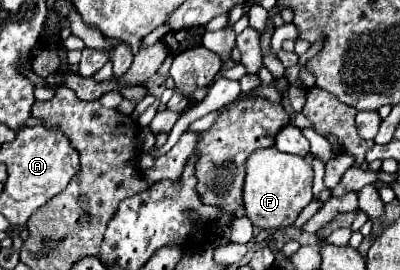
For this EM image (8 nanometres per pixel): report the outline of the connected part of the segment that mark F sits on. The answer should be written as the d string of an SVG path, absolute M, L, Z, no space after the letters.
M276 146L260 148L252 152L246 162L246 180L242 190L246 216L252 220L254 226L264 230L276 230L294 224L302 208L314 198L312 178L314 178L314 170L304 158L284 154L276 150Z

